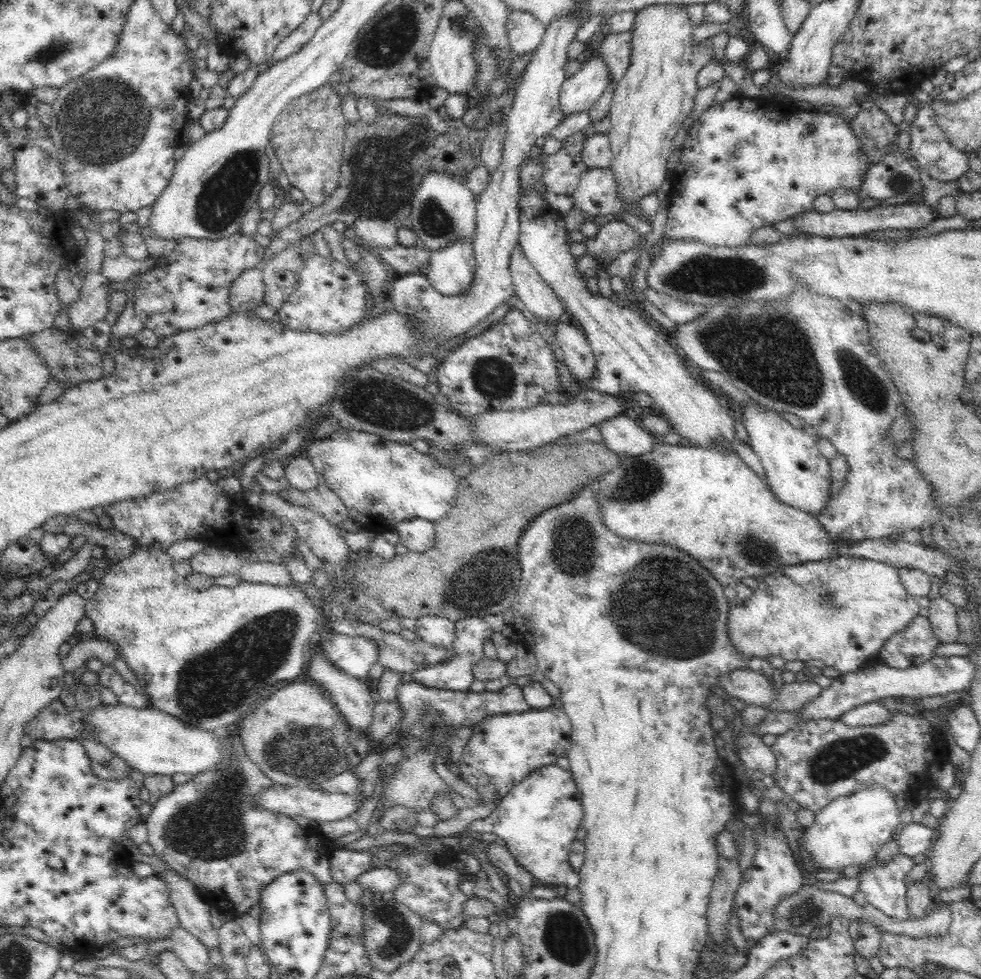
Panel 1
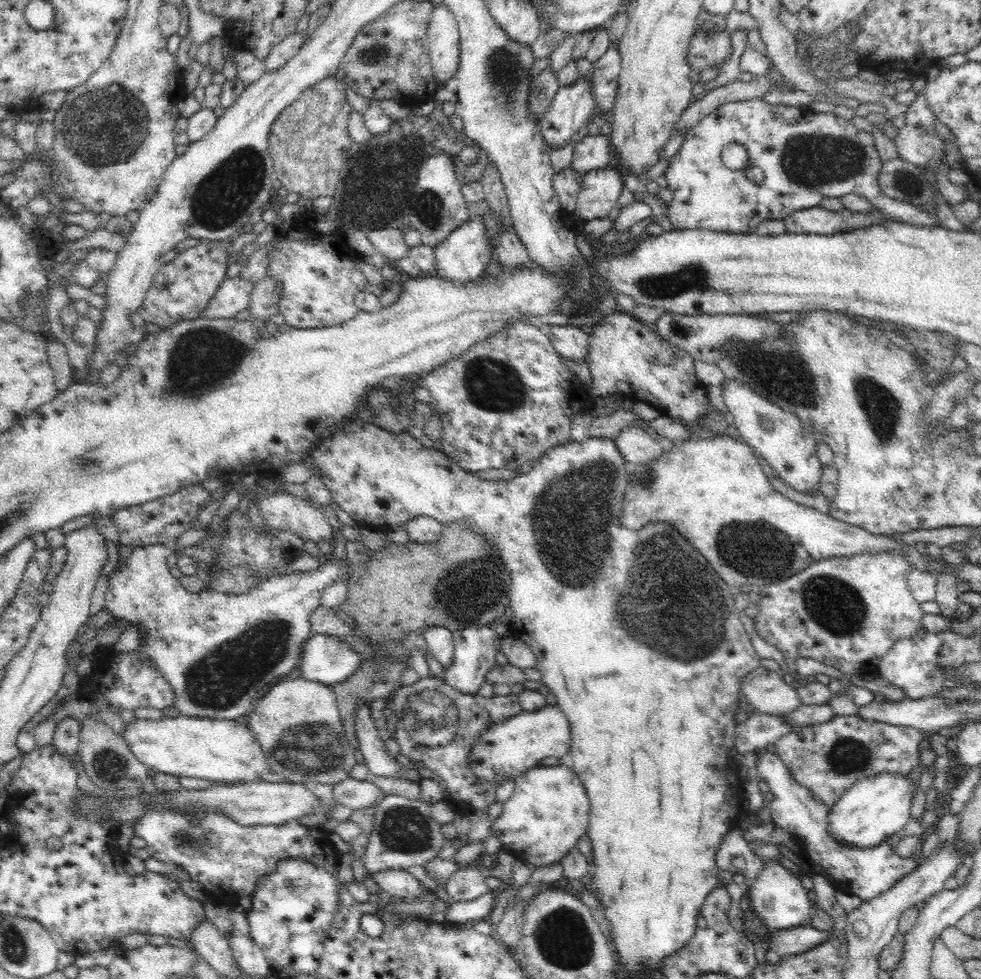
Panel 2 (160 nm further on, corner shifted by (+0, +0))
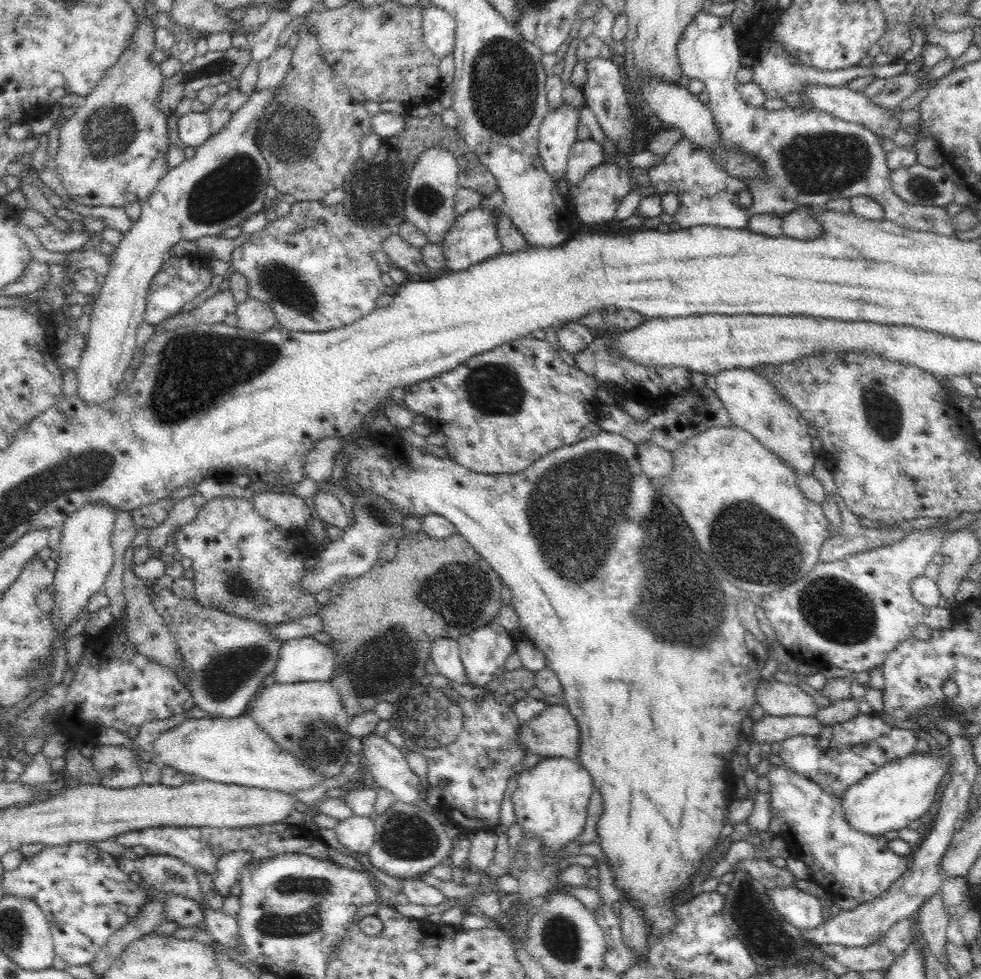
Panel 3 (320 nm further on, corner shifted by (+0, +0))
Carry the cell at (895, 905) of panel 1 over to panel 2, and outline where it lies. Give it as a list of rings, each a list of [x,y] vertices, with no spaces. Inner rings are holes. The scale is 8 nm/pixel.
[[[767,749],[754,752],[757,752],[758,762],[753,772],[760,781],[768,784],[773,794],[773,800],[768,804],[772,822],[790,833],[803,850],[803,858],[811,865],[818,865],[822,869],[820,873],[828,877],[835,890],[855,895],[866,902],[891,890],[917,868],[915,857],[899,856],[886,841],[868,849],[834,841],[828,821],[831,807],[818,800],[805,786],[798,784],[776,753]]]

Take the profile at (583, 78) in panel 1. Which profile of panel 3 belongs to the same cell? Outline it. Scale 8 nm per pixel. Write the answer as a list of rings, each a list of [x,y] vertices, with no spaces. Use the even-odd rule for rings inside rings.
[[[564,103],[549,109],[539,128],[538,151],[542,167],[556,184],[564,179],[570,151],[577,142],[579,109]]]

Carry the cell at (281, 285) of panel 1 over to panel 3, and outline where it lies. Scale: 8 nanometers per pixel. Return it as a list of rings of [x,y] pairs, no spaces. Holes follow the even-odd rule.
[[[248,298],[241,302],[235,314],[237,316],[236,327],[250,332],[264,332],[277,323],[270,305],[258,299]]]

